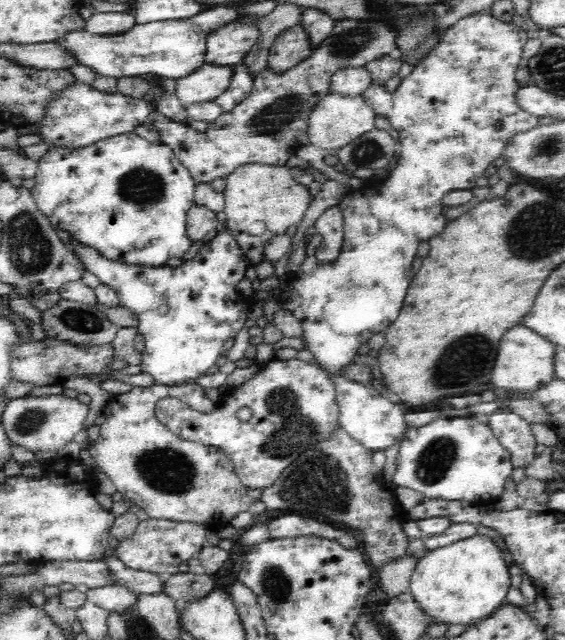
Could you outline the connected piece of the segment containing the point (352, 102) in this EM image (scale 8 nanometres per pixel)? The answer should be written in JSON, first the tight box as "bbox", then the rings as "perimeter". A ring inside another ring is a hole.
{"bbox":[305,92,376,154],"perimeter":[[[328,92],[319,97],[307,116],[305,134],[312,146],[320,150],[328,150],[333,154],[341,146],[350,144],[366,132],[371,132],[375,128],[374,122],[376,122],[375,114],[361,94],[348,96]]]}

